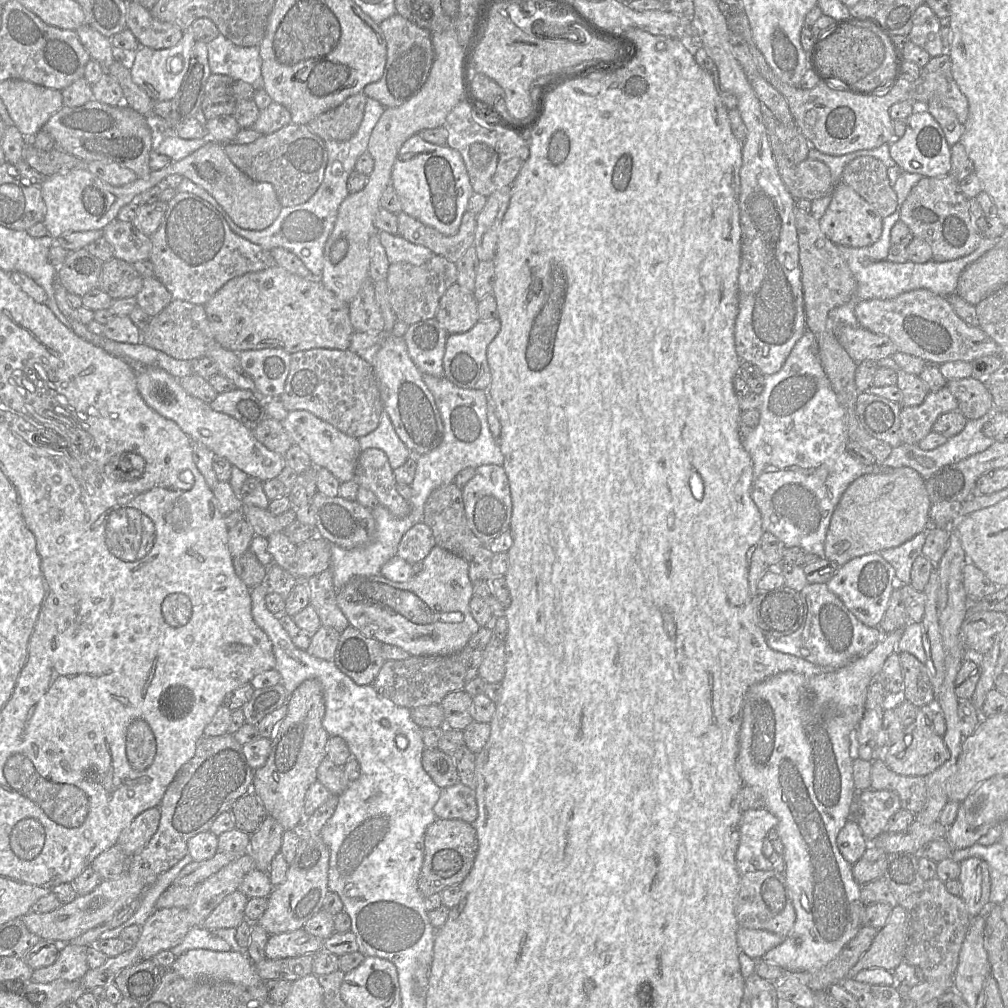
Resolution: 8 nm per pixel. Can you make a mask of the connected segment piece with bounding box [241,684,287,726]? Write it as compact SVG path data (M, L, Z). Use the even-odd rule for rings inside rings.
M282 684L255 689L251 699L241 708L245 723L257 725L266 715L287 704L287 694Z

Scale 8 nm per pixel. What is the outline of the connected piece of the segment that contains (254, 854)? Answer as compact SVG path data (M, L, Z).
M267 815L259 830L250 835L248 854L255 861L257 870L269 875L271 862L280 852L284 831L276 819Z

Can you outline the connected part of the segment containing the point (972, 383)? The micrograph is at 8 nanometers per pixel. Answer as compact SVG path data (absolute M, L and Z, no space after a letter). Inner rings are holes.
M971 376L948 381L946 386L958 401L957 410L967 420L978 419L996 409L987 385Z

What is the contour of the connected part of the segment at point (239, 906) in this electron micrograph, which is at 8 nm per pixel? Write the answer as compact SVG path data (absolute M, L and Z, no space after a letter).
M239 890L234 891L204 920L203 927L210 931L220 928L237 928L245 920L245 907L249 898Z

